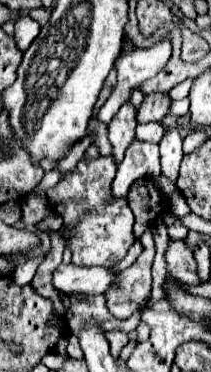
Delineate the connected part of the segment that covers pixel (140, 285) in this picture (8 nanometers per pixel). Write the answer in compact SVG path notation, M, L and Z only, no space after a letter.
M146 229L138 241L144 245L144 253L138 263L124 269L116 279L116 287L106 293L106 307L120 321L134 313L134 305L144 305L150 297L150 267L154 259L154 239L150 229Z

